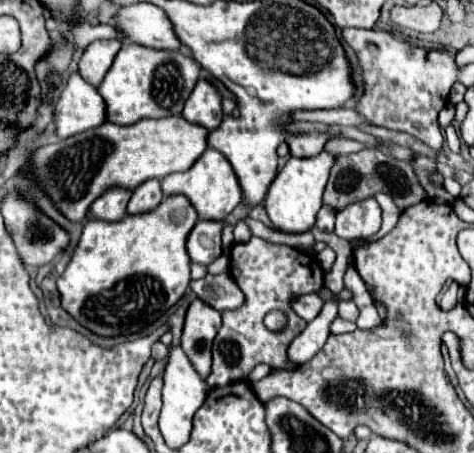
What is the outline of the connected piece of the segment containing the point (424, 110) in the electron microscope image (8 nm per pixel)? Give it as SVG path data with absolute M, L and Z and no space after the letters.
M344 28L342 30L342 42L352 46L360 58L362 64L362 78L364 78L364 94L356 104L356 110L366 116L368 122L376 126L386 126L392 130L400 130L406 134L412 134L414 138L422 140L434 150L442 150L444 136L440 132L438 124L438 112L448 104L448 94L452 84L458 78L458 68L454 64L454 58L444 50L426 50L412 46L408 42L400 42L388 32L376 32L376 30L364 30L364 28Z

